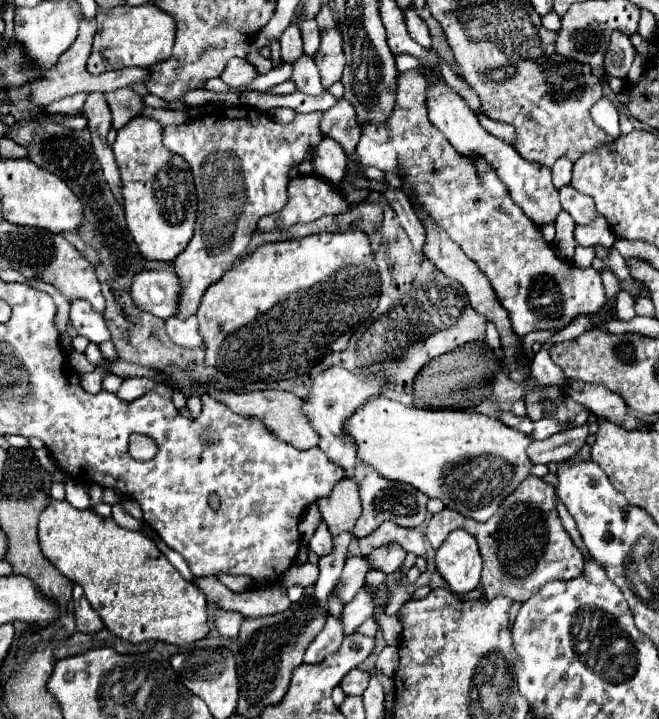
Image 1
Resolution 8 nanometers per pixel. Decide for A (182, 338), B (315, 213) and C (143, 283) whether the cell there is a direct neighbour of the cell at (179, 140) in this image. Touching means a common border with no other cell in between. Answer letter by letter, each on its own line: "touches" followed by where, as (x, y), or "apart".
A: touches (185, 317)
B: touches (275, 212)
C: touches (180, 289)

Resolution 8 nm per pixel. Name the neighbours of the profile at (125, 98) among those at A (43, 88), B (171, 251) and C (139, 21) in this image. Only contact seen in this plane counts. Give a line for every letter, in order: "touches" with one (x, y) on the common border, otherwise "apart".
A: touches (116, 88)
B: touches (129, 120)
C: apart

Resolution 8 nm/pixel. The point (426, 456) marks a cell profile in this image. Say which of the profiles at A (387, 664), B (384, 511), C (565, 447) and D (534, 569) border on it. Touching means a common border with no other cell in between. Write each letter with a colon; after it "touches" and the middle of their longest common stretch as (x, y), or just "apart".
A: apart
B: touches (401, 482)
C: touches (527, 453)
D: touches (492, 514)

